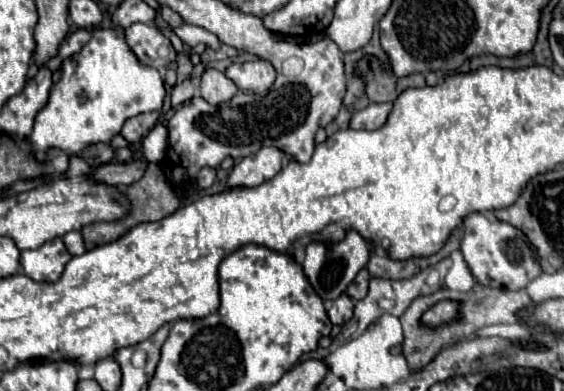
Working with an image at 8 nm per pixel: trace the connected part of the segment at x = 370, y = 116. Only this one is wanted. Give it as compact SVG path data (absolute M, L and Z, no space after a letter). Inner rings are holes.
M371 103L367 109L355 111L351 117L351 129L379 129L389 119L389 109L393 109L391 103Z

